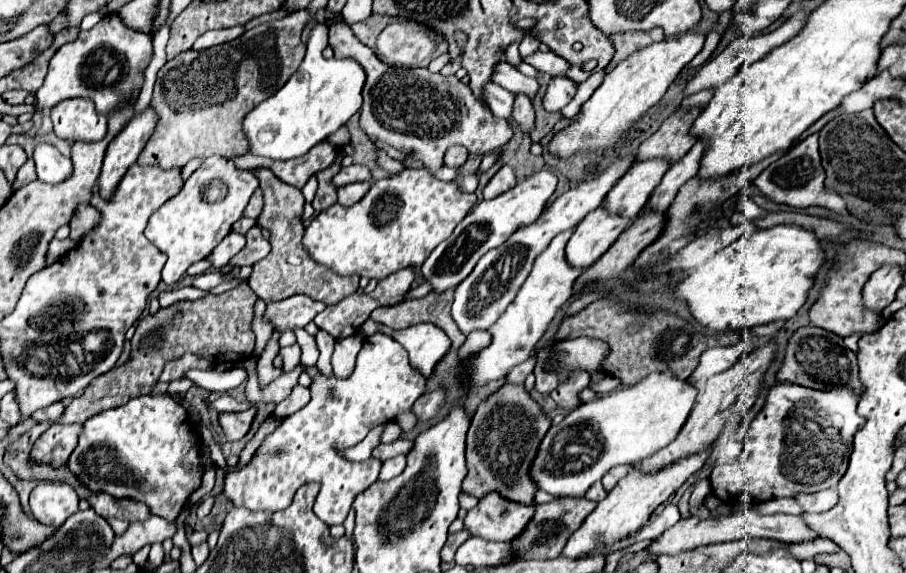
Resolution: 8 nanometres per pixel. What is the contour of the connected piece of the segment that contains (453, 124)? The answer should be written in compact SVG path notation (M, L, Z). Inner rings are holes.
M343 21L329 27L329 47L333 49L337 59L355 57L367 73L367 83L363 89L361 121L359 121L363 131L367 133L367 137L379 139L379 141L403 151L407 157L423 161L429 171L437 171L443 165L443 155L451 145L463 145L473 155L485 155L485 153L491 153L491 151L503 147L513 137L513 125L509 121L495 117L479 99L475 99L469 85L461 83L457 77L443 77L441 73L429 73L427 69L389 67L387 63L379 61L375 51L365 47L353 35L351 27Z

